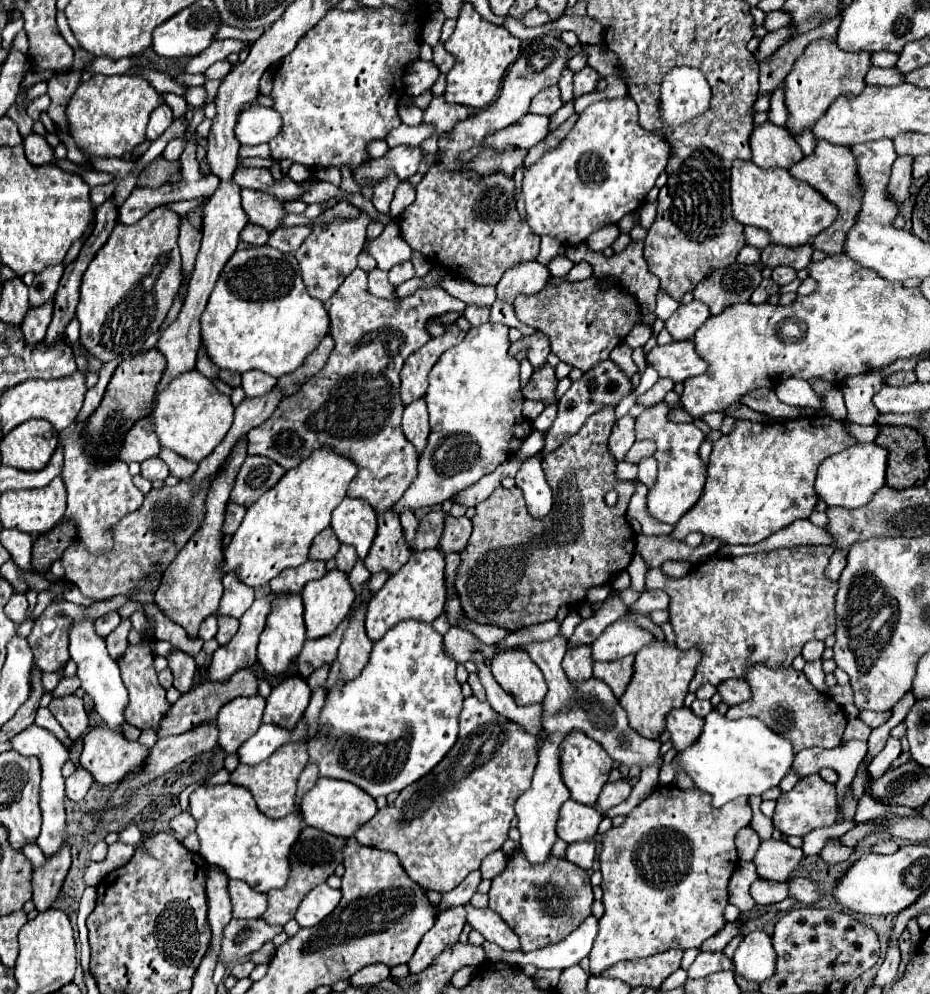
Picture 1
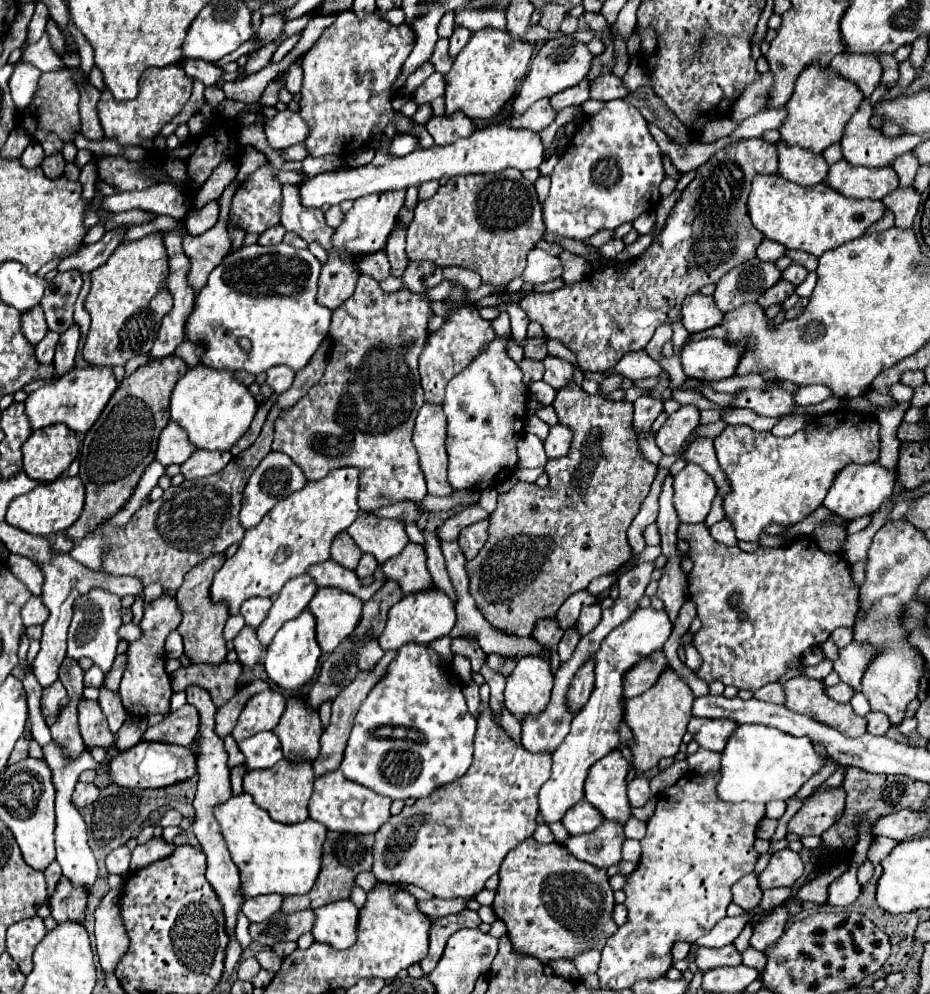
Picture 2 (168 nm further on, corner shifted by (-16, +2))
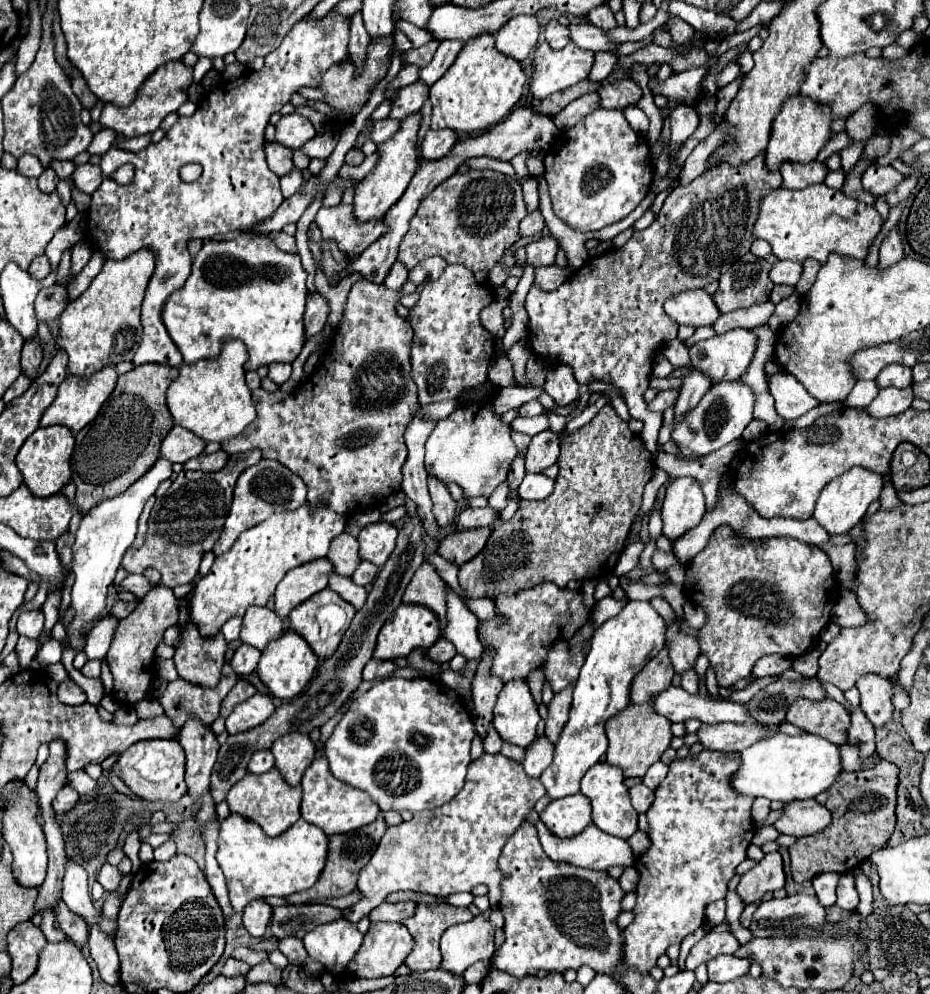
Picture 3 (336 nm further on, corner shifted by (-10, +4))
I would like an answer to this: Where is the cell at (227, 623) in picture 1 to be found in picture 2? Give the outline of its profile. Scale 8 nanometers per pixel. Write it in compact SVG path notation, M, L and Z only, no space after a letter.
M244 626L238 632L238 636L234 638L234 650L238 654L240 664L254 666L260 660L260 654L262 654L262 646L260 646L260 642L256 638L256 630Z

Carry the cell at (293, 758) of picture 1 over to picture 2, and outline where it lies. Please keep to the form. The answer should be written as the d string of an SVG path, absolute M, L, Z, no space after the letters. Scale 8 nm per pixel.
M280 760L280 764L266 770L248 770L244 774L244 792L254 796L254 802L268 810L272 820L282 824L296 824L308 818L308 800L312 794L314 772L312 762L290 762Z

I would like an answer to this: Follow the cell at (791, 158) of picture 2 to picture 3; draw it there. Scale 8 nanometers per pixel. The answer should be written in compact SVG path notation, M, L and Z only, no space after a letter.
M810 162L810 164L782 164L780 168L780 174L784 178L784 188L790 188L790 190L800 190L800 188L806 188L810 184L818 184L818 182L824 182L826 174L828 174L828 168L824 164L818 164L818 162Z

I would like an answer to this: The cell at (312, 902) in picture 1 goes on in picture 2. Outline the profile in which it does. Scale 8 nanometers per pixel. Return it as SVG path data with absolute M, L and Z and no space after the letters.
M336 900L322 908L314 910L316 922L312 929L314 940L317 942L330 942L334 948L344 950L356 942L356 922L358 922L358 908L350 900Z

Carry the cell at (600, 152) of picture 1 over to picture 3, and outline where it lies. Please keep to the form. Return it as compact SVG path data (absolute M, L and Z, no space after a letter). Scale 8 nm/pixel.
M596 108L582 120L580 126L572 130L570 128L562 130L550 144L550 150L544 156L544 166L554 214L568 226L582 232L594 232L608 224L620 222L640 204L640 200L650 192L652 186L652 164L650 164L648 142L628 126L620 110Z

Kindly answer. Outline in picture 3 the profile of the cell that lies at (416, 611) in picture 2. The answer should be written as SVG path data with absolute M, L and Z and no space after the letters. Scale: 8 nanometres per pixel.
M400 604L390 622L382 626L374 650L376 660L406 658L412 650L426 650L438 640L438 618L428 608Z

